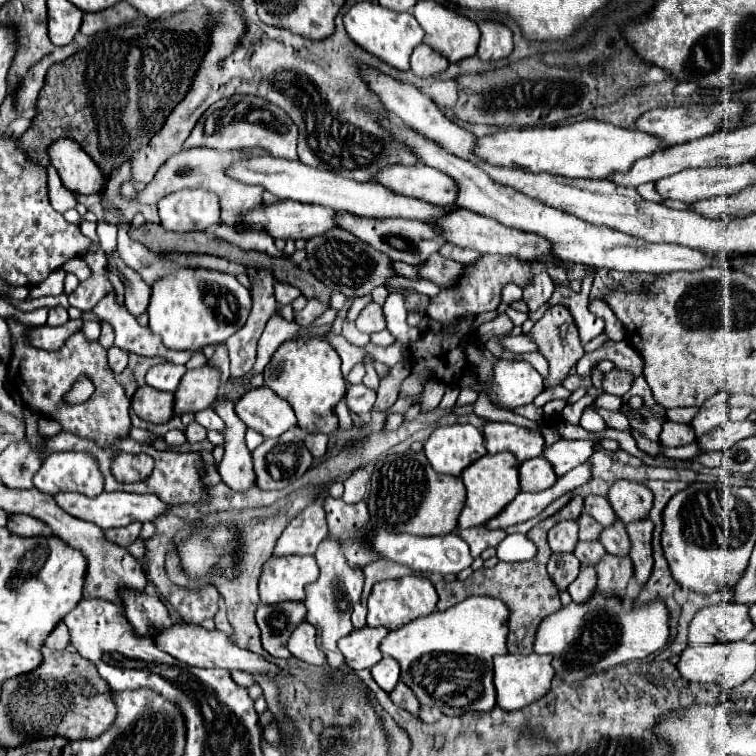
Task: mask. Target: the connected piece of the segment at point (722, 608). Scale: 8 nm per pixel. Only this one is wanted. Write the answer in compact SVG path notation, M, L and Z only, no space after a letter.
M719 603L703 607L689 627L689 646L743 641L753 629L747 605Z

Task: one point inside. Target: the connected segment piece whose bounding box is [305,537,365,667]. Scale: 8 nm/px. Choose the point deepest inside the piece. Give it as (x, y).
(330, 600)

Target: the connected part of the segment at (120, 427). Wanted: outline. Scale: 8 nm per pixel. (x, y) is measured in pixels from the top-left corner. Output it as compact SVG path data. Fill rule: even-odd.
M7 319L11 331L11 359L7 363L7 383L21 395L23 407L33 413L57 421L63 431L95 441L99 447L113 447L117 441L129 437L129 397L123 385L115 381L115 375L107 363L107 351L99 341L89 341L83 333L67 337L61 349L47 351L33 347L29 341L29 325L15 319ZM79 377L87 377L95 385L95 393L77 405L69 405L65 395L73 389Z

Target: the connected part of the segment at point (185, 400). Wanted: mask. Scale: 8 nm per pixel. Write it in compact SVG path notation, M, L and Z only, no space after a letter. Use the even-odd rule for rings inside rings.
M205 365L201 369L191 369L183 375L175 391L175 413L197 413L211 407L219 395L219 371Z

